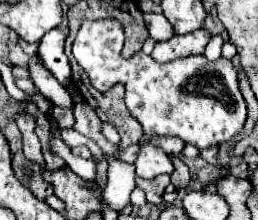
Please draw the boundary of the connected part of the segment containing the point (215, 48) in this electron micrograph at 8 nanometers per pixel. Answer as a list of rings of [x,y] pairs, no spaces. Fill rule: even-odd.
[[[214,36],[214,38],[210,38],[210,42],[208,42],[208,46],[206,46],[206,50],[204,50],[204,56],[208,58],[208,60],[218,60],[220,58],[220,52],[222,52],[222,38],[220,36]]]

